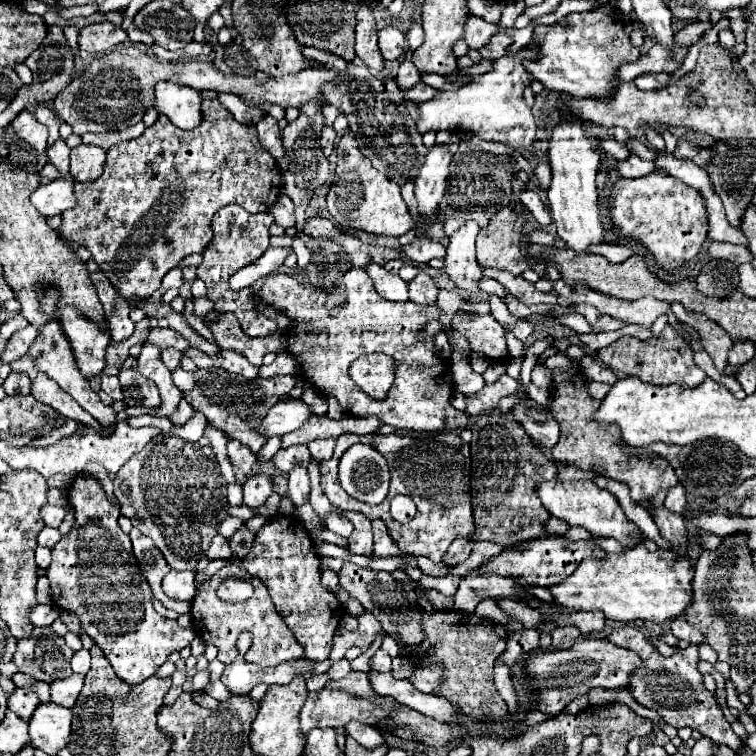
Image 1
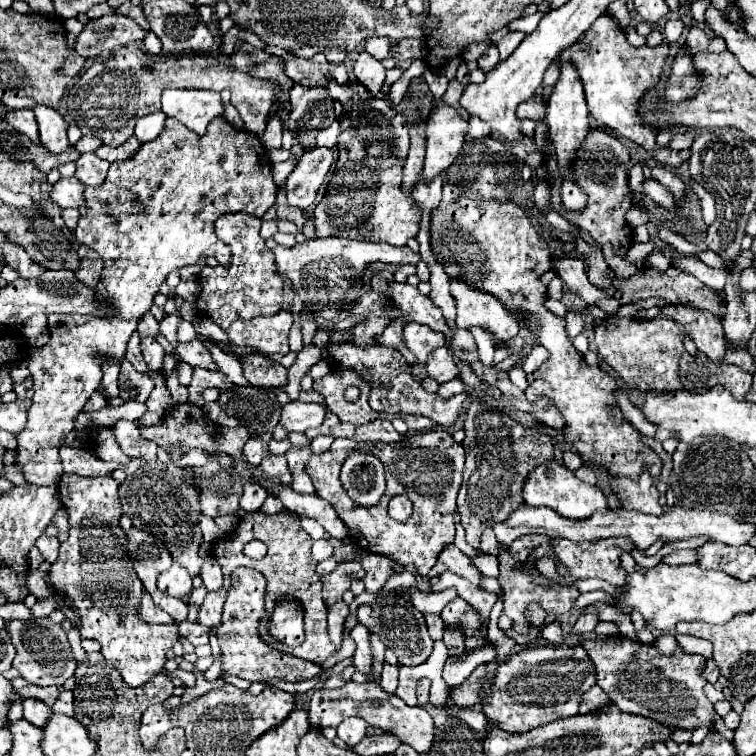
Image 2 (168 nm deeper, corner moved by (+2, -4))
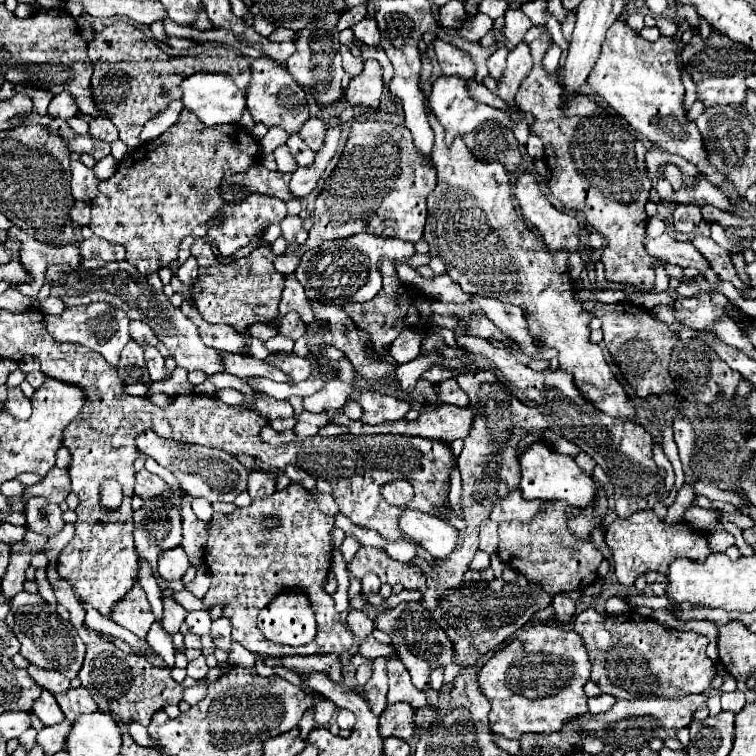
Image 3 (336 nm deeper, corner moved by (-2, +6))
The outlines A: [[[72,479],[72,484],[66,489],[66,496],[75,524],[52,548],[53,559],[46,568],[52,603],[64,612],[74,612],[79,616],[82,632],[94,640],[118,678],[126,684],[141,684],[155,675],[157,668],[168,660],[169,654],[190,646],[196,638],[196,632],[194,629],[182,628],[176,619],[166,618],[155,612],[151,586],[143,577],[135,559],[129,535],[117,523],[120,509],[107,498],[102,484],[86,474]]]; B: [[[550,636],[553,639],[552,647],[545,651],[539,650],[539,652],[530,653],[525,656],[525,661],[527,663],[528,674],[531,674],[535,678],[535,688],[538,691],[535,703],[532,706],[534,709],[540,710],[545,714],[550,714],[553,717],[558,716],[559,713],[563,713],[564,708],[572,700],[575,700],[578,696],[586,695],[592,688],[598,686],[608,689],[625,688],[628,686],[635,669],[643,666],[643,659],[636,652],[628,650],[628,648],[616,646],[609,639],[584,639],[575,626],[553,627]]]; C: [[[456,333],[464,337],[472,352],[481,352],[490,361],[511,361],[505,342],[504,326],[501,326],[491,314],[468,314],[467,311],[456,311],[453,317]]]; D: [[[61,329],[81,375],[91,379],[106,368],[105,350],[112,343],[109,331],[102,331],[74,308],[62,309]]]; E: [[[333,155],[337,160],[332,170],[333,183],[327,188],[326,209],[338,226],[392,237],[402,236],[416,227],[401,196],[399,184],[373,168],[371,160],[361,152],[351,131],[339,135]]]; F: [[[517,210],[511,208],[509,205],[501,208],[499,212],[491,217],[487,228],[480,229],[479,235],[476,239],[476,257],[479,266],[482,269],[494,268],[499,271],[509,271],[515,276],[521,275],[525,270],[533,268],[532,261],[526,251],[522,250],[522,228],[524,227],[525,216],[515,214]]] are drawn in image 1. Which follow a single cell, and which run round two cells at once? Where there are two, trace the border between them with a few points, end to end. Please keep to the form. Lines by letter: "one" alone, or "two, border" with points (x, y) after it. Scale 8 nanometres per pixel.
A: one
B: two, border (581, 638), (569, 644), (551, 648)
C: one
D: one
E: one
F: one

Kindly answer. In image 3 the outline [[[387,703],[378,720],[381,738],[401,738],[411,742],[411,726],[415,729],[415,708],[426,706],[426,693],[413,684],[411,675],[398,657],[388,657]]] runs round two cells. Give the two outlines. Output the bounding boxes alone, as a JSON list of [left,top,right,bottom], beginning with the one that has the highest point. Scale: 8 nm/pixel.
[[386,657,426,708],[378,702,417,742]]

